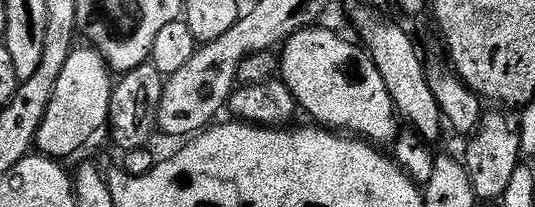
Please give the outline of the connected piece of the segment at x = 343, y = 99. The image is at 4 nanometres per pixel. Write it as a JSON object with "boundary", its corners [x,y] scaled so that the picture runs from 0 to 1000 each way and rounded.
{"boundary":[[[591,116],[559,145],[525,222],[521,290],[527,396],[536,435],[548,444],[557,527],[574,531],[574,551],[598,614],[617,618],[626,638],[647,638],[669,657],[695,696],[729,691],[750,623],[748,575],[735,483],[727,464],[727,425],[720,425],[720,386],[712,386],[712,348],[705,348],[705,309],[677,217],[662,222],[647,203],[634,164],[609,145],[604,116]]]}

